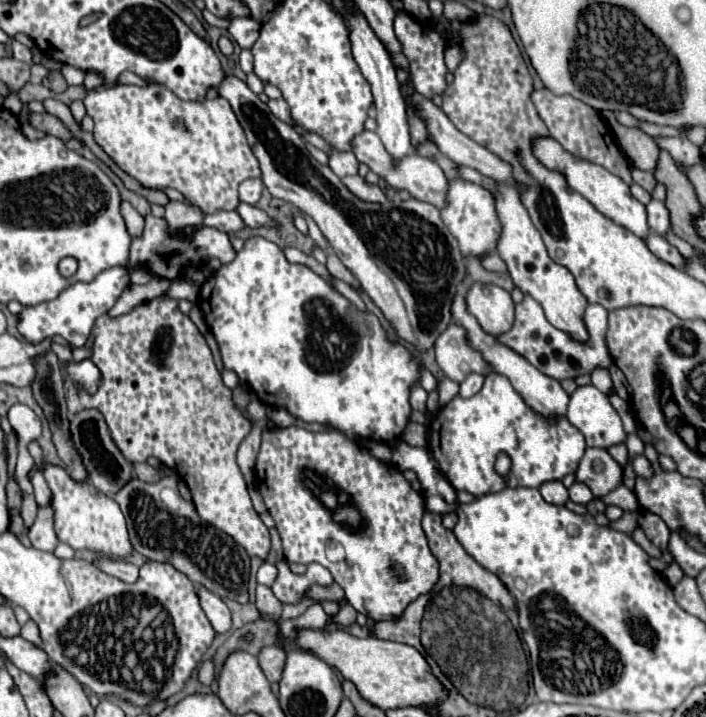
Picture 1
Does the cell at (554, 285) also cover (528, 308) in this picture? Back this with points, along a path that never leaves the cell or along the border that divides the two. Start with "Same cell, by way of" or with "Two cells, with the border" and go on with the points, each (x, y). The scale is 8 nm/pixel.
Two cells, with the border (525, 295), (532, 296), (534, 300), (537, 300), (542, 305), (544, 314), (550, 324), (567, 332), (573, 339), (576, 339)

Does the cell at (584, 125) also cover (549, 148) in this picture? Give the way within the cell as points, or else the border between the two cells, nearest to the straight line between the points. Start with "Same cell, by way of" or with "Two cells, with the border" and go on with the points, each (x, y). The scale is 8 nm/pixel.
Two cells, with the border (549, 135), (558, 140), (576, 158), (603, 166), (612, 174), (622, 178), (629, 185)

